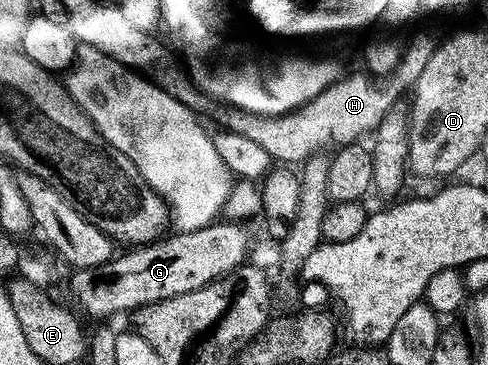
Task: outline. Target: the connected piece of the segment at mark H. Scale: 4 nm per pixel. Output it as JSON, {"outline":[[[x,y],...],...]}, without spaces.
{"outline":[[[419,32],[415,36],[414,33],[411,46],[404,50],[397,68],[383,79],[373,77],[363,70],[353,72],[348,77],[345,74],[323,89],[313,100],[287,114],[257,115],[230,109],[225,112],[224,127],[256,141],[268,152],[272,161],[281,164],[302,164],[332,143],[337,148],[352,145],[360,141],[363,134],[372,133],[389,111],[398,105],[402,99],[400,97],[414,89],[436,45],[436,39],[433,40],[431,35]]]}

